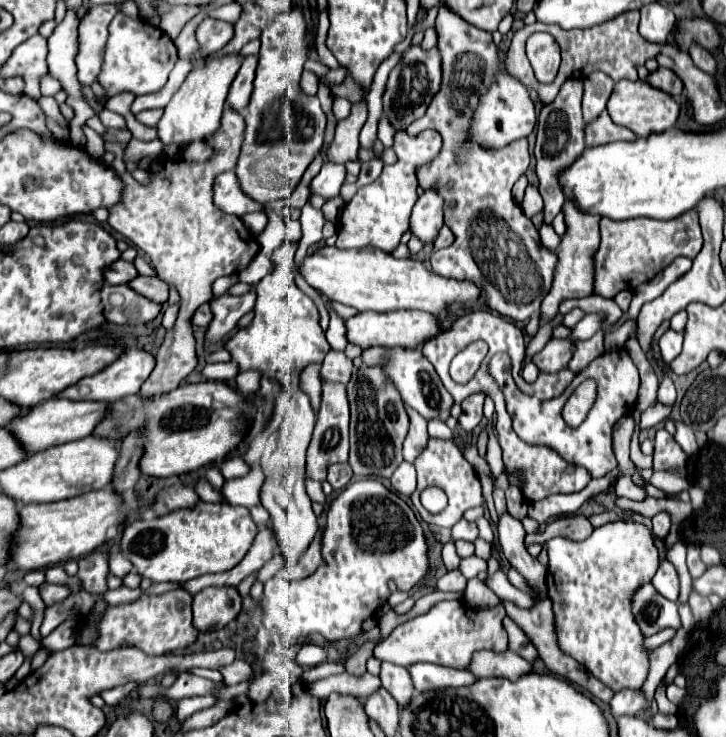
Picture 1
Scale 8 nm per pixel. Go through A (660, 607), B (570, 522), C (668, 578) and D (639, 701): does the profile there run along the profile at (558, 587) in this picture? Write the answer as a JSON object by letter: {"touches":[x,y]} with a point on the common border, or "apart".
{"A":{"touches":[634,612]},"B":{"touches":[569,538]},"C":{"touches":[655,573]},"D":{"touches":[628,688]}}

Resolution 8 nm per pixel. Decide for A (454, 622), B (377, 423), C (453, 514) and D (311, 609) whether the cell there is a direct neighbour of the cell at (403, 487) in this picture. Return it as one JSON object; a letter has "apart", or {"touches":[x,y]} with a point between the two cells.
{"A":"apart","B":{"touches":[395,469]},"C":{"touches":[416,479]},"D":{"touches":[396,492]}}

